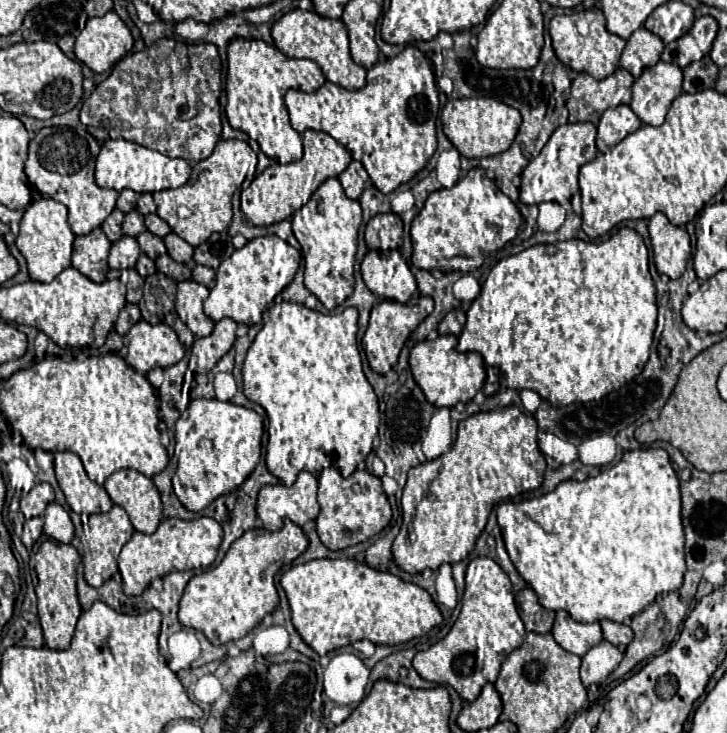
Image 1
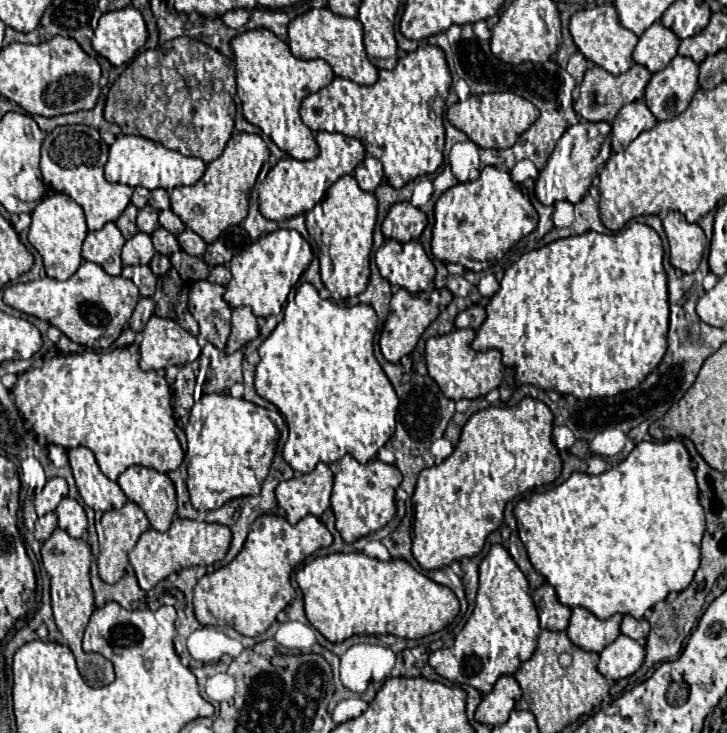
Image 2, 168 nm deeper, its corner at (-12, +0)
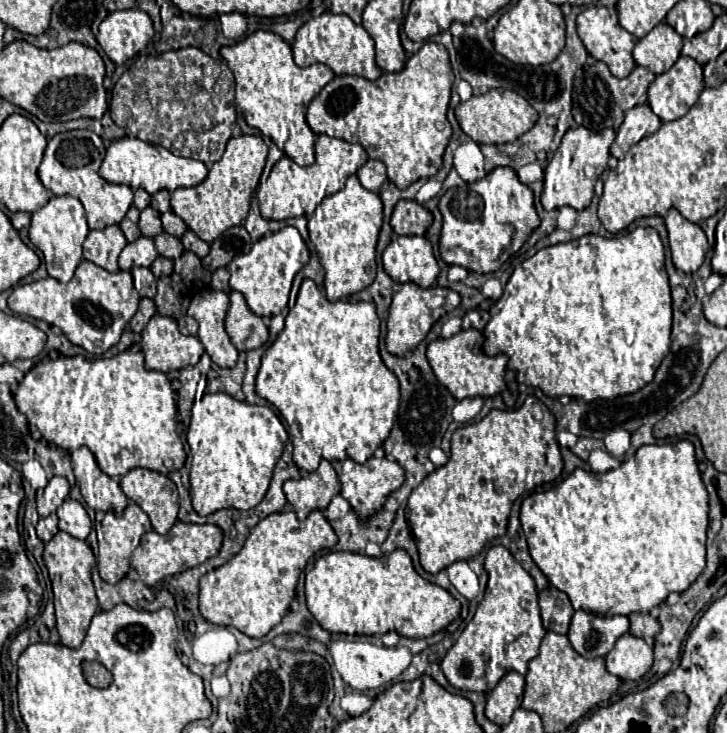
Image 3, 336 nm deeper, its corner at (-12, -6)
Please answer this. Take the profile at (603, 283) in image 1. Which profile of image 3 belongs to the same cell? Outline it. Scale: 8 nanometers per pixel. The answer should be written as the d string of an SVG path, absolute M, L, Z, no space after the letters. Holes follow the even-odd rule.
M636 228L628 234L620 234L620 236L612 236L612 238L586 234L582 238L570 240L570 242L542 248L532 258L524 260L512 272L510 280L504 286L502 298L490 308L490 322L484 328L484 352L488 356L506 354L510 358L508 368L518 374L518 382L540 388L546 396L552 396L552 398L570 396L570 398L582 398L586 402L612 400L612 398L618 398L624 394L638 392L642 386L646 386L654 378L660 362L670 352L670 328L672 328L672 300L670 300L668 274L664 268L664 246L662 246L658 232L654 228Z

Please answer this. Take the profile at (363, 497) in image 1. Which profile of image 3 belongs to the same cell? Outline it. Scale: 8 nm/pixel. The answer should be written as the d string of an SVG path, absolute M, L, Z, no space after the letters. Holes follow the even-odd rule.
M370 458L366 464L358 464L354 460L344 460L342 462L342 498L346 498L350 502L352 508L356 508L356 512L360 512L360 516L368 516L368 512L376 512L376 508L382 508L386 498L402 486L404 482L404 470L400 468L398 462L388 460L388 458Z

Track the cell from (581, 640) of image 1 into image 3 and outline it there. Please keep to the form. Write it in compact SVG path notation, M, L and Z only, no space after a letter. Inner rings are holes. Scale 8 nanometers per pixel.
M578 610L572 616L568 640L572 642L572 648L580 656L598 658L606 656L614 648L614 642L626 632L628 632L626 616L600 618L584 610Z

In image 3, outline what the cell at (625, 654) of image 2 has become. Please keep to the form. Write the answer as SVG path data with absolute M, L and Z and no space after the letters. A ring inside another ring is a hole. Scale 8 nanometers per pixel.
M624 634L606 654L606 670L620 680L638 680L652 668L652 646L642 638Z

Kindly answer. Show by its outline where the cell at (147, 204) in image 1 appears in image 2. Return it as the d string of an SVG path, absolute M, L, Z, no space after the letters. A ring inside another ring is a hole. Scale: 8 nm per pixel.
M156 188L152 190L152 198L150 198L150 206L156 206L156 210L168 210L170 208L170 200L168 200L168 192L164 188Z

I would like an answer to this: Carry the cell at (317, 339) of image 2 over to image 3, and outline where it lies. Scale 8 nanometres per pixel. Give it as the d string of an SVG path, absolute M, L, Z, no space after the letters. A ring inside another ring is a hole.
M304 280L302 286L300 286L300 292L298 292L298 300L296 300L296 306L288 312L286 316L286 326L284 330L278 334L278 338L272 342L272 346L264 352L262 356L262 366L258 370L258 376L256 376L256 394L264 400L268 400L270 404L276 406L276 410L280 412L280 416L286 420L286 426L288 426L288 434L290 434L290 440L294 444L294 452L292 452L292 458L294 458L294 464L300 468L300 470L306 470L306 472L314 472L320 464L320 460L354 460L354 462L360 462L364 464L366 460L370 460L374 456L374 452L384 444L384 440L388 438L390 430L392 430L392 424L396 420L396 414L398 414L398 404L400 404L400 392L398 392L398 378L384 366L380 354L378 354L378 336L380 336L380 320L376 316L376 306L372 302L344 302L344 300L338 300L338 302L330 302L326 300L326 296L316 288L316 284L312 280Z

